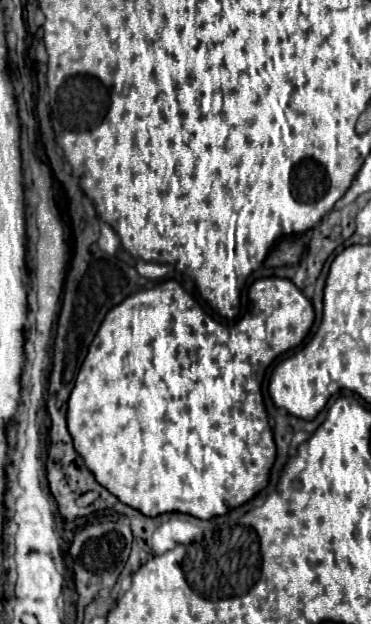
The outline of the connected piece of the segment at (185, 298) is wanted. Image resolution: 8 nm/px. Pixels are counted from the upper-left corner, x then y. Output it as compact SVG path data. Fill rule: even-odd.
M262 278L250 286L248 297L251 311L246 313L236 325L224 327L216 323L210 315L206 315L206 311L198 307L198 303L190 297L190 293L184 291L180 283L170 279L164 283L158 283L152 289L142 289L136 292L136 295L130 295L128 299L124 299L120 305L116 305L102 321L88 349L88 355L80 367L72 395L68 399L68 429L72 421L74 447L82 455L84 463L88 465L88 471L96 477L100 485L104 485L122 503L140 511L146 517L158 517L158 515L176 511L176 513L192 515L196 519L212 519L218 515L226 515L228 511L244 505L268 485L270 469L276 459L276 445L272 439L272 429L268 425L268 415L266 415L264 401L262 401L262 391L260 391L262 377L278 355L298 347L304 341L304 337L308 335L314 323L314 309L312 309L312 303L304 297L304 293L290 279Z

